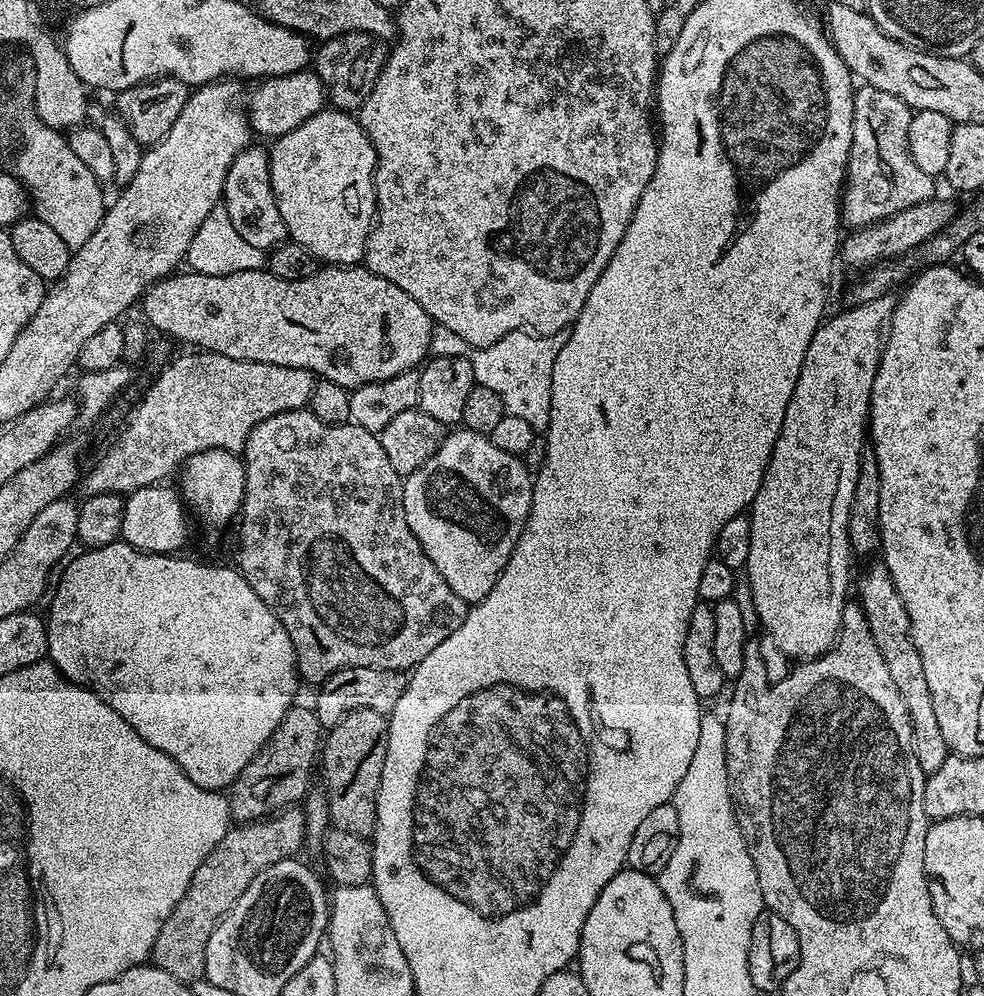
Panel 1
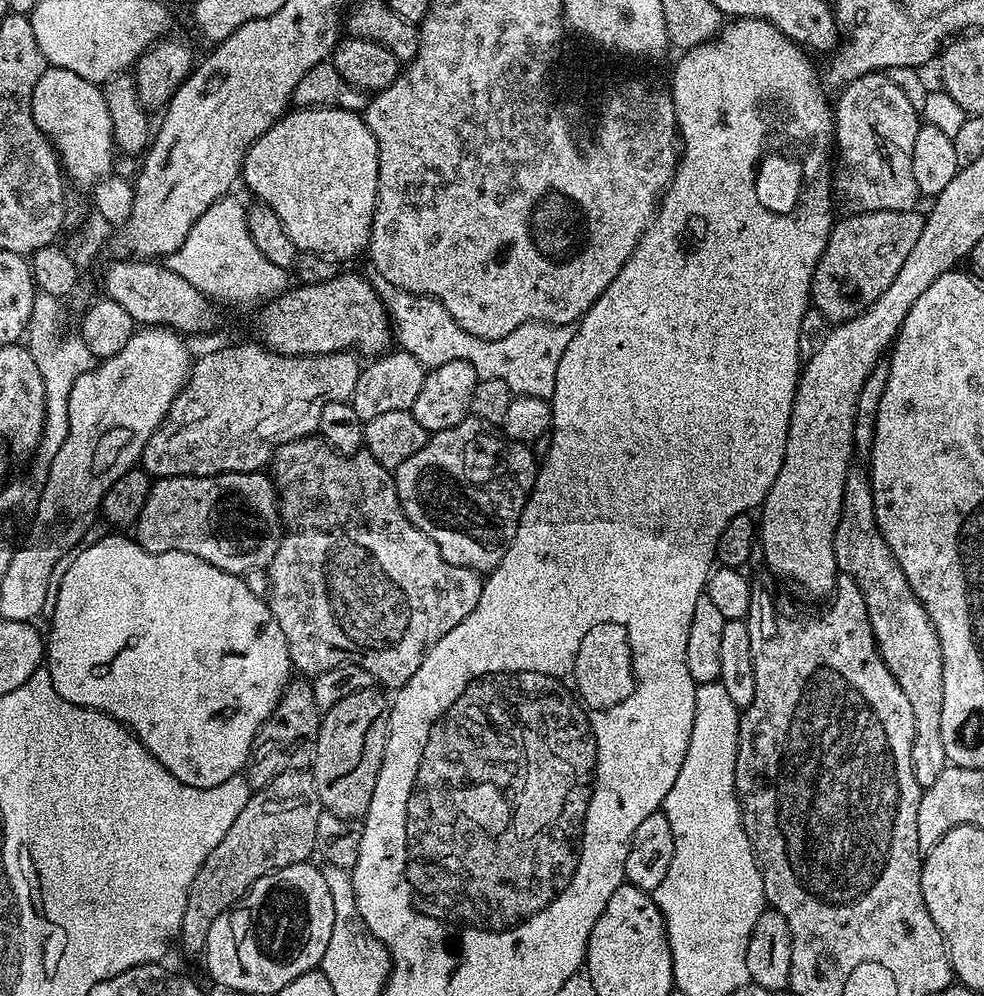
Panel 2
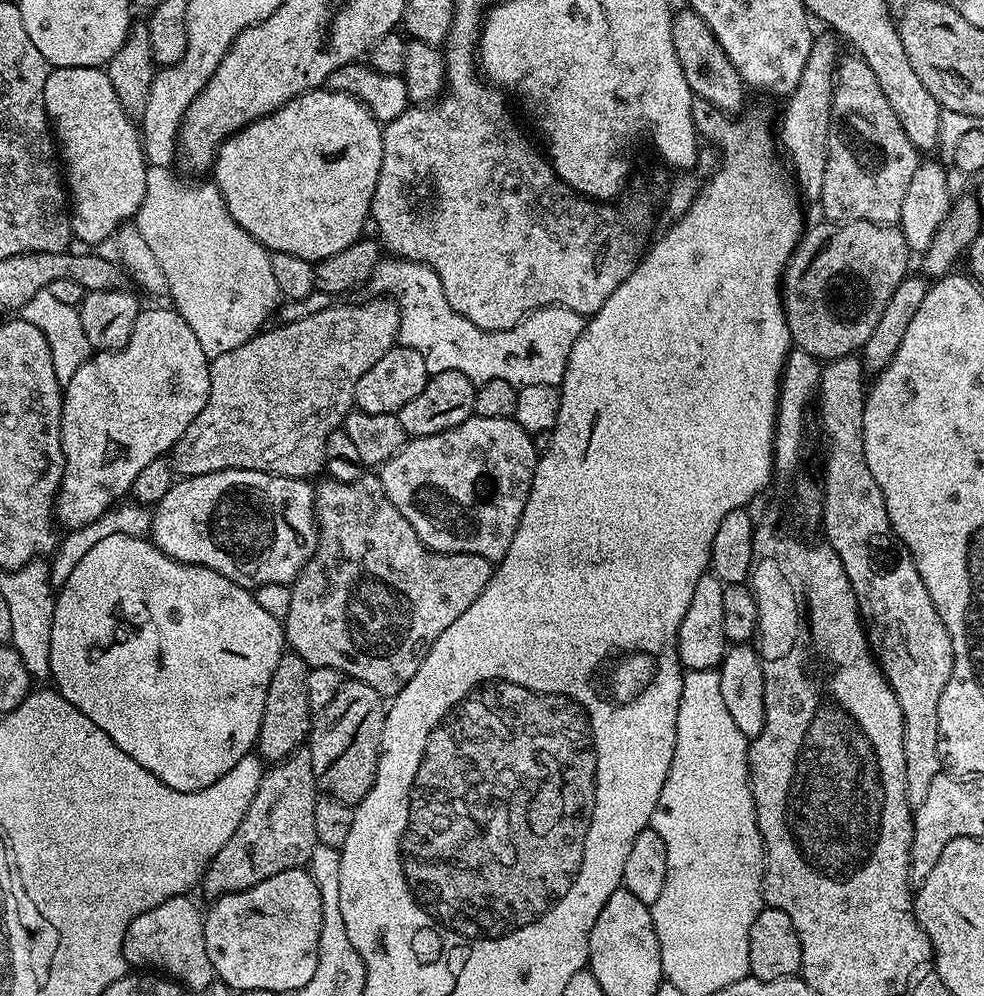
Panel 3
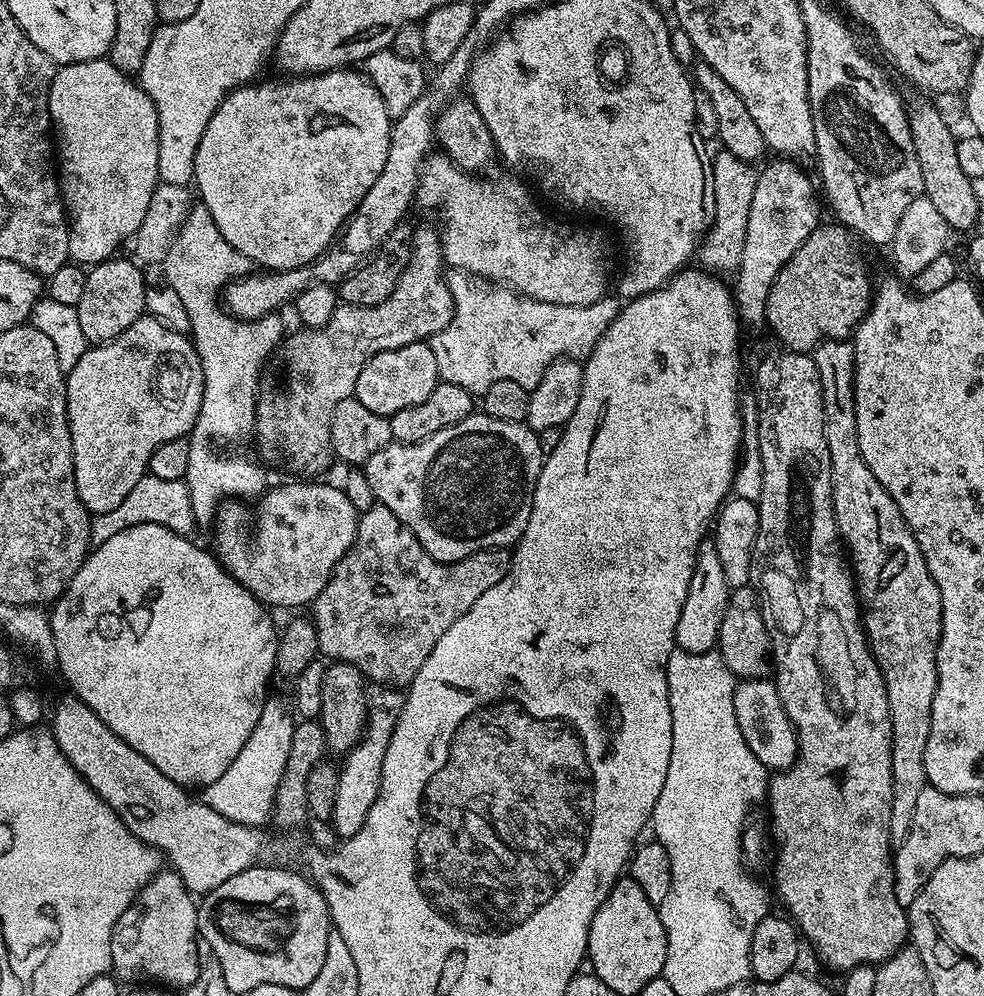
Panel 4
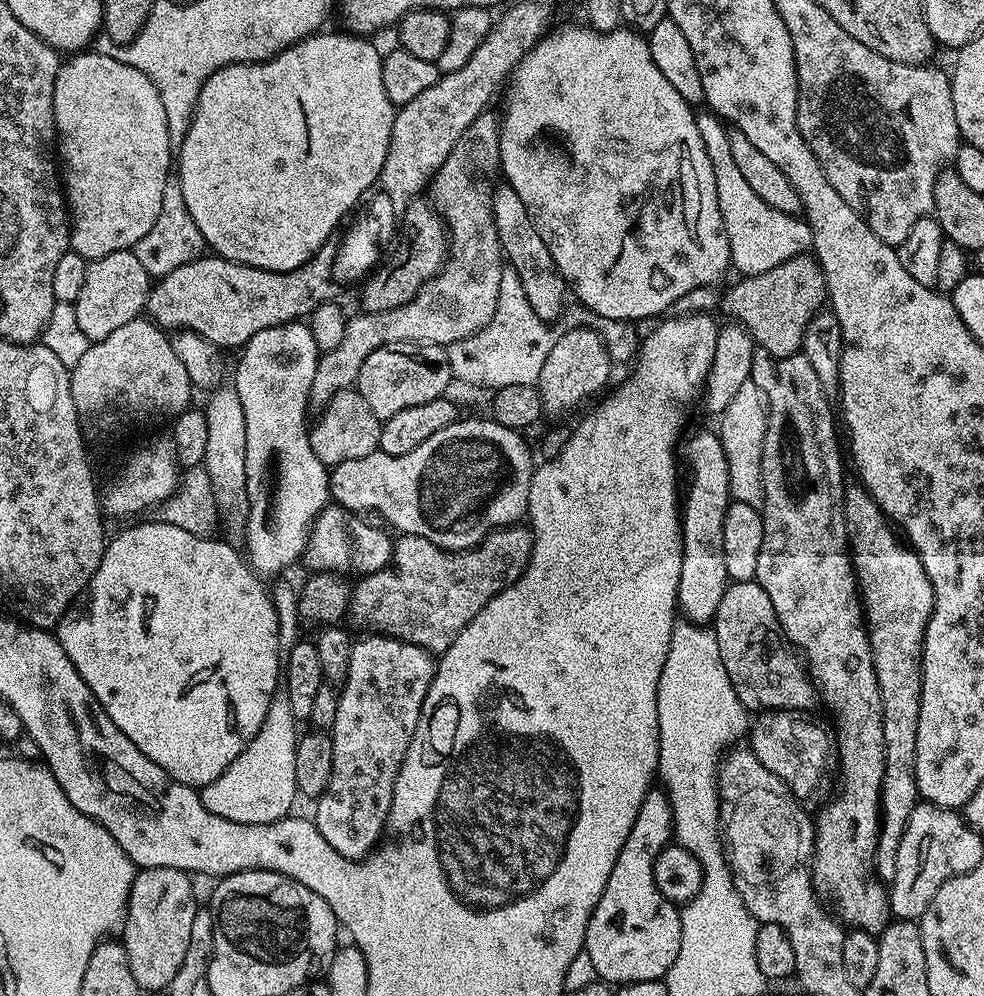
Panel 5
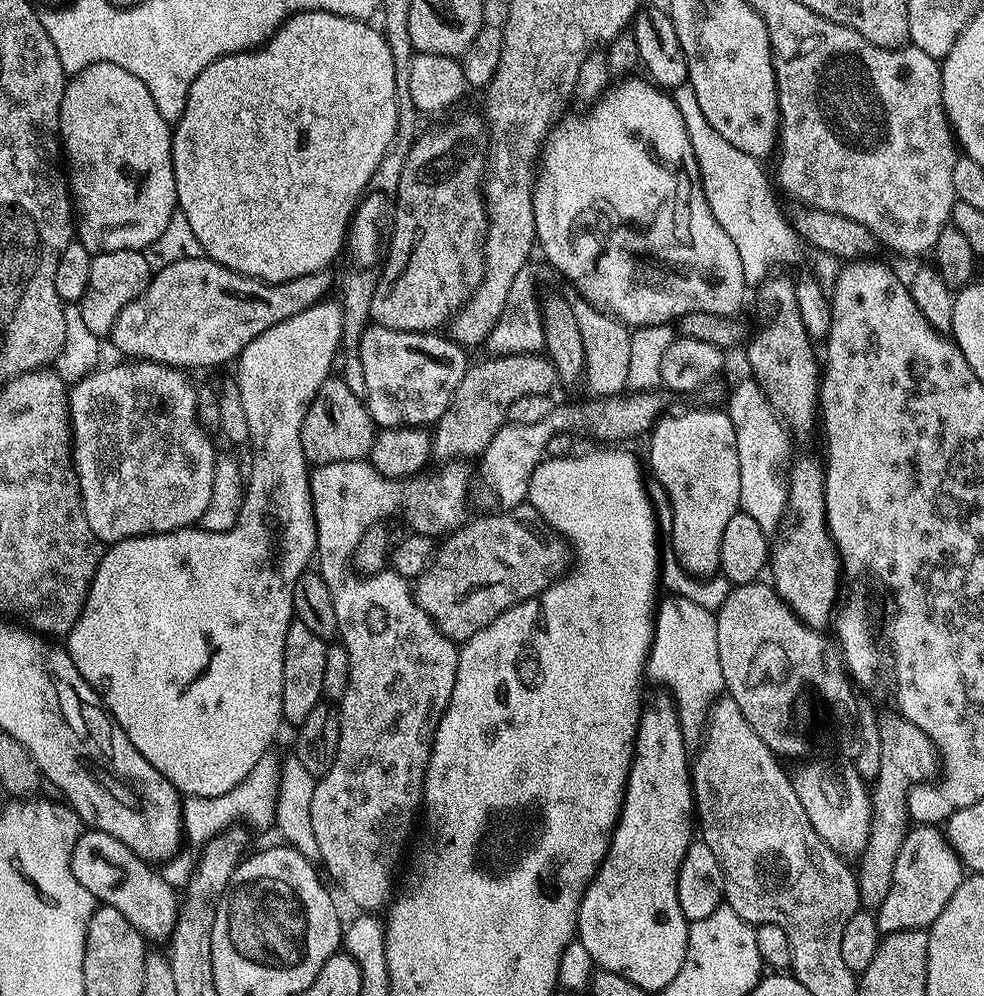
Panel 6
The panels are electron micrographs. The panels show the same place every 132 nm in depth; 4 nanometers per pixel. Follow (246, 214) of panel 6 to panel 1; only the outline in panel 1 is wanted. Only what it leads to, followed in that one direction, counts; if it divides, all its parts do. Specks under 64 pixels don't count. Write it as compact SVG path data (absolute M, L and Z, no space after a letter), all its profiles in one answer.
M325 110L302 122L298 130L275 137L273 144L276 145L270 148L270 178L289 237L325 265L359 265L376 218L376 151L359 119L343 110Z

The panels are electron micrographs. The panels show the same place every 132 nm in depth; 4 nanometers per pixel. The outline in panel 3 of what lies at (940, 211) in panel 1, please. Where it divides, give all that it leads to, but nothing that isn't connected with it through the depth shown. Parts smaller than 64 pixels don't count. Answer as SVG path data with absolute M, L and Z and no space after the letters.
M865 220L823 222L805 231L782 281L793 345L821 362L859 353L898 282L909 275L908 243L899 227Z

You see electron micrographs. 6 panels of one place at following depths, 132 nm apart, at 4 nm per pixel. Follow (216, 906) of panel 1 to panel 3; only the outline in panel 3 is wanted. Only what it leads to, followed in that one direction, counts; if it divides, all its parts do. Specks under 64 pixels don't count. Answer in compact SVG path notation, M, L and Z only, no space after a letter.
M293 754L287 760L269 767L262 782L258 782L258 794L254 794L250 810L246 810L242 822L238 822L238 830L230 834L230 842L226 842L222 850L218 850L216 857L204 870L202 889L204 888L208 898L241 892L258 886L258 882L266 882L266 878L274 878L274 874L282 874L291 868L304 868L318 842L314 830L314 806L317 799L316 779L312 773L311 759L307 755Z

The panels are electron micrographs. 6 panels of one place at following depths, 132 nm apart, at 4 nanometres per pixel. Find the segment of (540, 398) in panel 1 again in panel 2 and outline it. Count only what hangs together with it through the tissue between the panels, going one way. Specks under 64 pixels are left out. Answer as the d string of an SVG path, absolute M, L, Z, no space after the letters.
M377 279L374 287L388 309L395 343L403 351L414 354L425 370L442 366L447 360L469 360L477 377L502 378L515 395L551 401L556 389L558 362L566 346L570 346L570 338L574 338L576 324L543 324L540 320L532 320L530 324L510 330L510 334L502 338L483 340L462 330L462 326L450 318L450 310L433 296L416 296L382 279Z

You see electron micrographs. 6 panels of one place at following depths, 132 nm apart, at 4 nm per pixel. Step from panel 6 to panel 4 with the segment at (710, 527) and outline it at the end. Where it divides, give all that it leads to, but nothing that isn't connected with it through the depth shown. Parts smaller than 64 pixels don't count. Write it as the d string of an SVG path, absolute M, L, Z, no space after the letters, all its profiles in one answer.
M706 538L696 551L694 574L690 578L690 590L686 590L686 606L682 606L682 618L678 618L676 648L690 654L711 652L720 643L720 627L726 614L729 586L726 574L722 574L722 562L718 558L716 541Z

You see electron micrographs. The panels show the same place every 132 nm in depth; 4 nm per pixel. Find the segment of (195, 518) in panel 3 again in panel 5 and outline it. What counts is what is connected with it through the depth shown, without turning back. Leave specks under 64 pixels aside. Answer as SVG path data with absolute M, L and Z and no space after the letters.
M329 506L316 515L306 547L302 552L303 563L312 567L313 573L335 572L348 574L353 568L356 574L383 572L392 563L393 537L387 536L384 528L370 526L357 513L346 508Z

